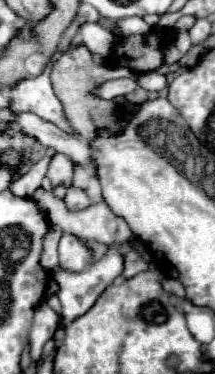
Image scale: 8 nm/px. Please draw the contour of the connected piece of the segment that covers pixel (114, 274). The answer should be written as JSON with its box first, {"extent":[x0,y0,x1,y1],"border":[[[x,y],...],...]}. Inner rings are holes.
{"extent":[53,243,133,341],"border":[[[121,243],[121,245],[109,245],[107,253],[89,265],[89,269],[85,271],[79,271],[79,273],[71,273],[71,271],[65,271],[65,269],[57,269],[55,271],[55,279],[59,283],[59,301],[61,301],[61,321],[57,325],[57,331],[53,335],[55,341],[63,341],[65,337],[65,327],[69,323],[73,323],[75,319],[79,319],[81,315],[85,315],[93,303],[97,301],[97,297],[123,273],[123,263],[125,263],[125,251],[131,249],[133,245],[131,243]]]}

